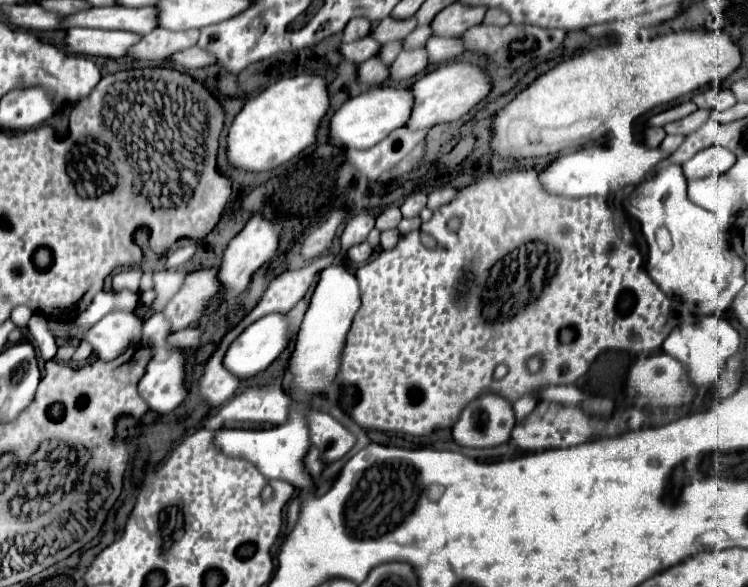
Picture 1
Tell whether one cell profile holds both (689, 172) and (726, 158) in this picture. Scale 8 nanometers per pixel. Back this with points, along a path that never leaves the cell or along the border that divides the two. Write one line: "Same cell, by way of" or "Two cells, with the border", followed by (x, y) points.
Same cell, by way of (701, 165)

